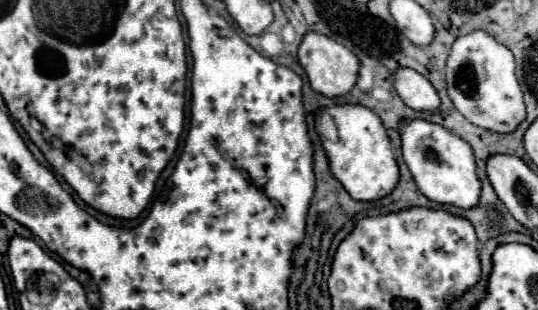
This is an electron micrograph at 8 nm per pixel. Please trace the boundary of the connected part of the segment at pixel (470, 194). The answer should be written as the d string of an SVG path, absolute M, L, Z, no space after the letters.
M414 119L402 123L402 155L418 185L418 189L434 203L454 205L460 209L474 209L480 201L482 183L476 173L476 157L468 143L464 143L452 131L428 123L424 119Z

